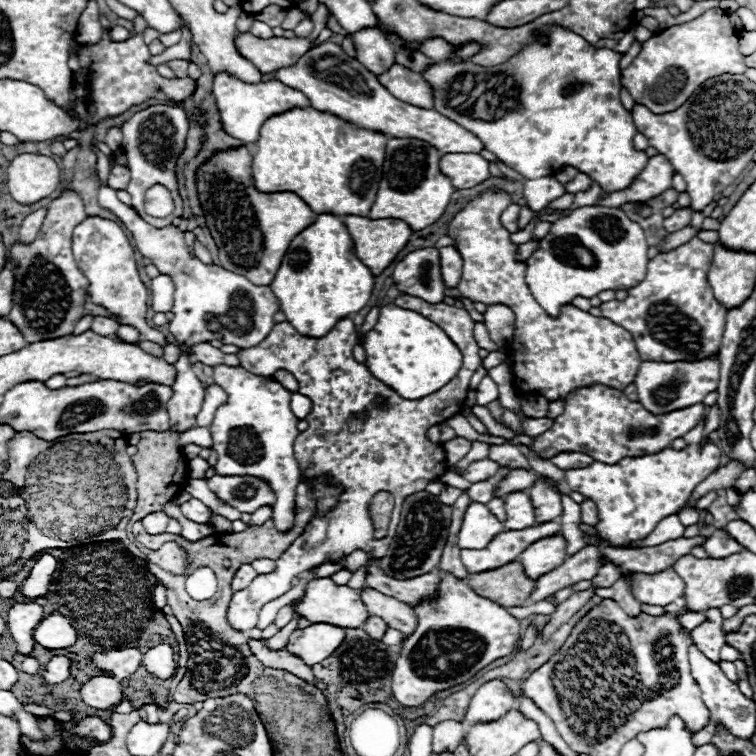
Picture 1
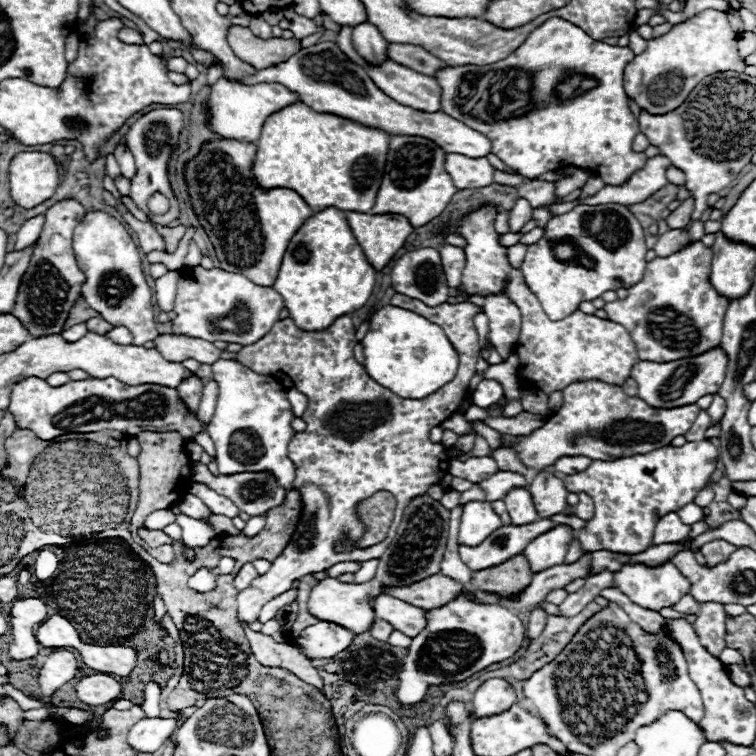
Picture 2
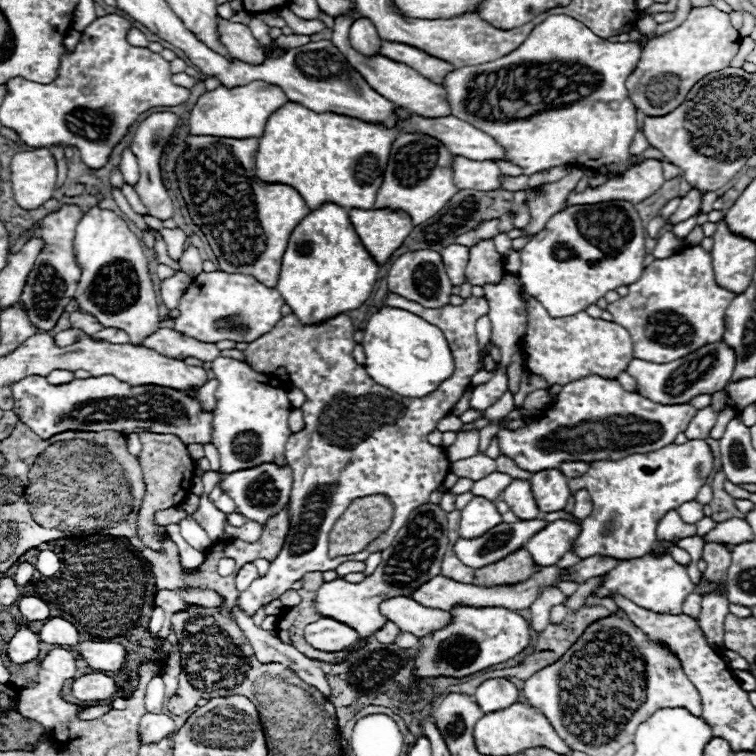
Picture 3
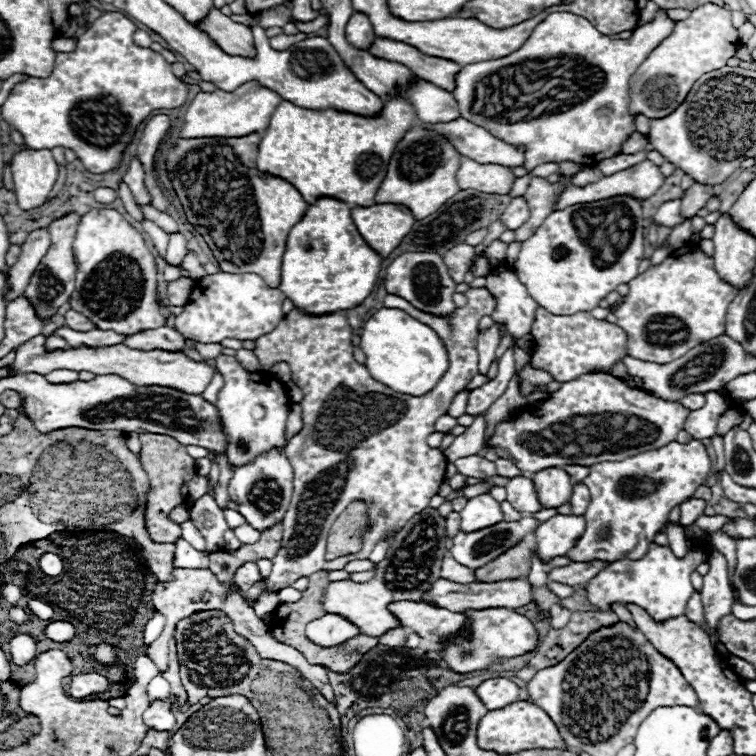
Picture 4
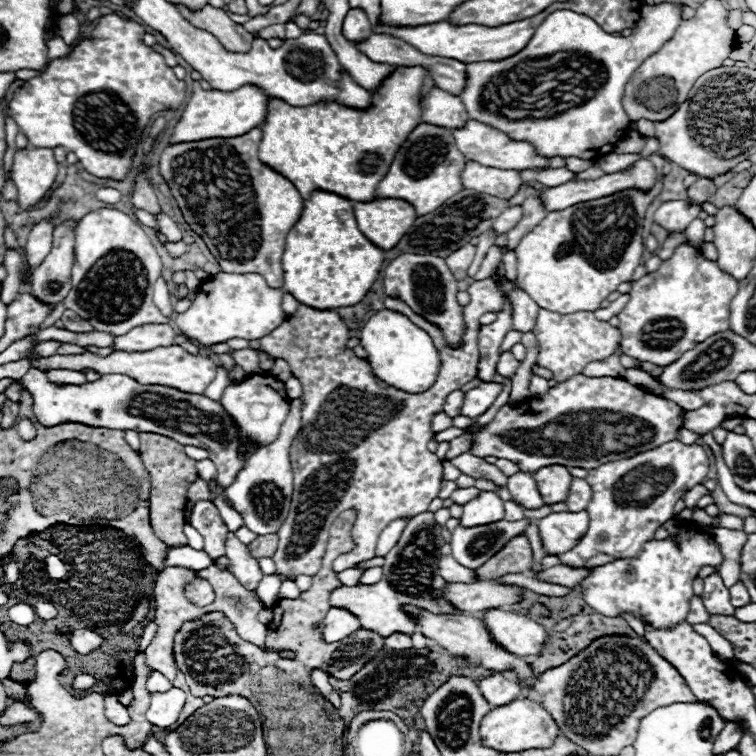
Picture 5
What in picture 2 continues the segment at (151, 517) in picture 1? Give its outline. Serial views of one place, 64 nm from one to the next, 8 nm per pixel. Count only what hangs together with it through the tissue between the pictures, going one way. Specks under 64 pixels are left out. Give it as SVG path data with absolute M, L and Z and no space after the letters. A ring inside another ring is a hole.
M166 508L166 510L152 512L152 514L146 518L146 528L148 528L148 530L164 530L170 522L174 522L174 514Z

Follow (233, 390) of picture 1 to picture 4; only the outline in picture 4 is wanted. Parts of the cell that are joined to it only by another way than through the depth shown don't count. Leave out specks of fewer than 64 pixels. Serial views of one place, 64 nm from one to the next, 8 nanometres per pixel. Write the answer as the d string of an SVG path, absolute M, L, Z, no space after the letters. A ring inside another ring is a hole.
M220 354L214 358L214 370L222 374L224 386L218 392L218 416L222 432L228 438L228 462L232 466L244 466L252 462L258 454L272 448L282 448L286 444L286 418L290 400L280 380L260 372L248 372L240 366L234 356Z

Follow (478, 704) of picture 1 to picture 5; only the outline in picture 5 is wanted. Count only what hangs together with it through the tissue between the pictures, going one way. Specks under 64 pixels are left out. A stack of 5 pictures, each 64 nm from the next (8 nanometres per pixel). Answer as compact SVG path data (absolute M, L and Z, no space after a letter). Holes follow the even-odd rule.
M492 674L492 676L484 678L484 680L480 680L478 688L480 688L482 696L488 700L488 704L492 708L506 706L512 700L520 698L520 694L522 694L522 688L516 682L504 678L502 674Z

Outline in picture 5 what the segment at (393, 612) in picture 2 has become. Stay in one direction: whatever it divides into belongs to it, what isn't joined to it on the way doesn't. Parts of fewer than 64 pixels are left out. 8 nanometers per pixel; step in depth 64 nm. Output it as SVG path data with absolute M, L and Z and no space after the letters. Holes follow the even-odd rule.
M406 604L404 610L416 620L416 630L418 632L422 632L426 638L432 638L438 646L446 648L448 652L452 652L456 656L466 656L470 662L474 662L478 666L484 666L484 668L490 668L490 670L496 670L496 672L502 672L506 668L514 668L514 676L518 680L524 680L526 684L532 684L534 678L532 678L530 666L524 664L518 656L506 654L506 650L496 646L490 640L490 634L486 632L486 628L482 626L482 622L478 618L468 616L468 614L432 614L428 610L422 610L422 608L416 608L416 606L410 606L410 604Z

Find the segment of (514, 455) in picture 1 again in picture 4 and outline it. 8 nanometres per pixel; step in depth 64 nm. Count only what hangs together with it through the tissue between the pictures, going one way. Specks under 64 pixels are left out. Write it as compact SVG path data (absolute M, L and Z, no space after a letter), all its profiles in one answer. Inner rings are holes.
M498 458L496 466L498 466L498 474L506 474L506 478L514 478L514 476L522 476L524 474L520 468L516 468L514 462L510 462L506 458Z

